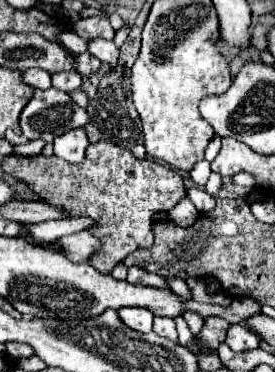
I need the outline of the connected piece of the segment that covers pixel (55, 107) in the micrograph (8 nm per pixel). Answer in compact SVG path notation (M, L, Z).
M35 89L33 99L21 113L21 131L27 139L39 139L41 135L61 135L69 129L83 127L89 113L75 105L71 97L61 89Z

